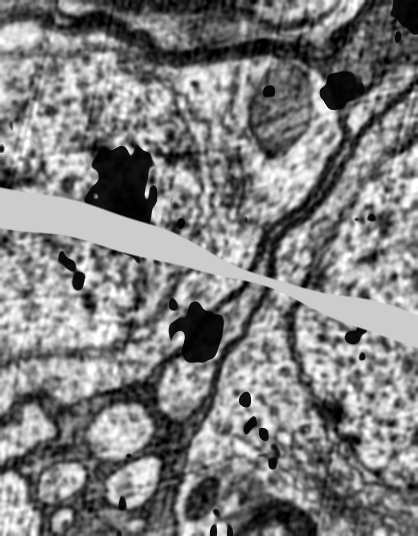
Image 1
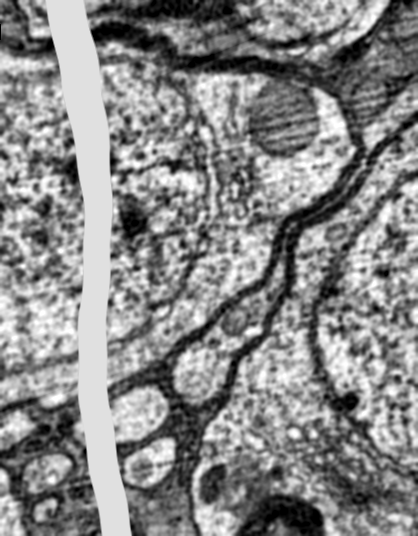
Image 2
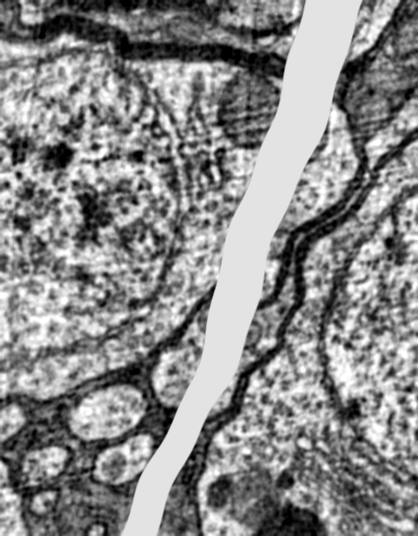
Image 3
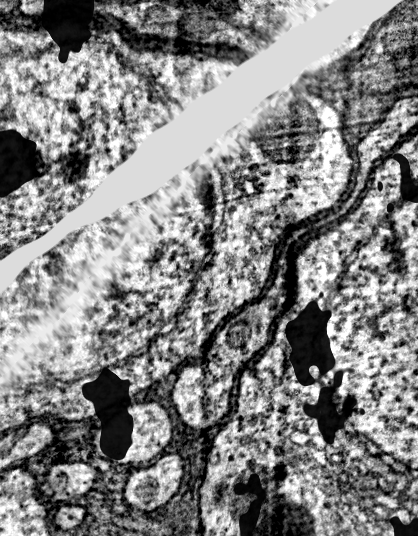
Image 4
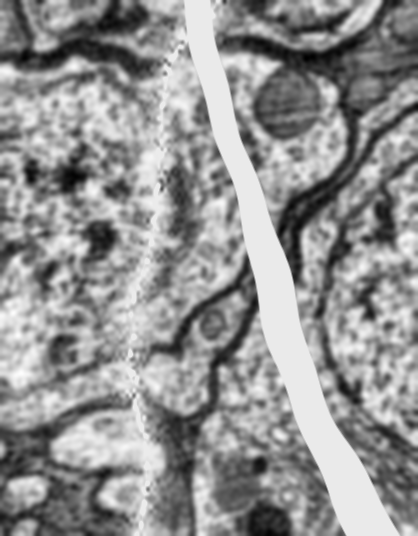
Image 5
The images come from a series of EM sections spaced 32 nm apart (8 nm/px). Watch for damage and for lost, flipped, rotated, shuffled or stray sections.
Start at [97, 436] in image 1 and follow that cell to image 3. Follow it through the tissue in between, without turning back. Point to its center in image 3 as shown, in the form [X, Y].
[114, 411]

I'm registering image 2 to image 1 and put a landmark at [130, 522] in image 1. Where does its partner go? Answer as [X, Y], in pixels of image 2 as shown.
[149, 500]

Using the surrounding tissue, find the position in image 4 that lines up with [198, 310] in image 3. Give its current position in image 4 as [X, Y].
[225, 324]

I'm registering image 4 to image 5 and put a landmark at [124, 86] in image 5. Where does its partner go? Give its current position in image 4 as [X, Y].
[122, 56]

